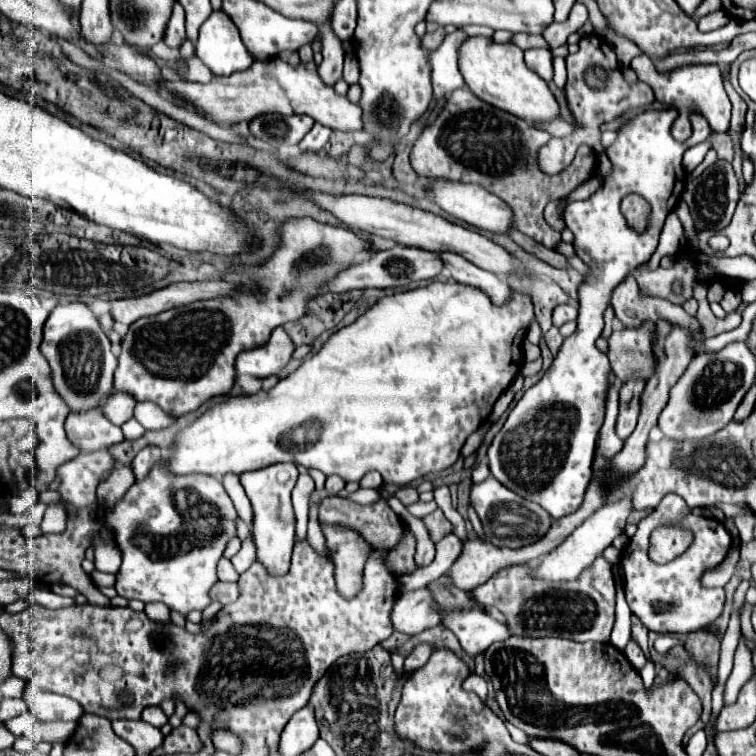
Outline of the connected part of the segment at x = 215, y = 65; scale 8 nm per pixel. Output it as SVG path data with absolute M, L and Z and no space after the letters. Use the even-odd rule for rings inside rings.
M213 11L201 25L195 53L215 75L245 71L255 61L243 45L235 23L223 11Z

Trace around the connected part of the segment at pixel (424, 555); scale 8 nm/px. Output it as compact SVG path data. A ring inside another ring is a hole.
M405 513L403 519L407 521L409 529L413 531L415 539L417 539L415 563L417 563L417 567L427 567L427 565L433 561L433 557L435 557L435 543L433 543L433 539L431 539L431 535L429 535L429 531L427 531L427 527L423 525L421 519L417 519L417 517L409 515L409 513Z

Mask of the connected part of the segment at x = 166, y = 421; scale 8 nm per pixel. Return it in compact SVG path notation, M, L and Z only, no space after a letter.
M149 401L137 403L135 419L143 425L145 431L159 431L159 429L165 429L165 427L171 427L177 423L177 417L161 411L161 407L157 407Z

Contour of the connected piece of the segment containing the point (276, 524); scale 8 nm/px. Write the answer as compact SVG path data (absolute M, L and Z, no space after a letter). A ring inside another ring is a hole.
M275 463L257 471L241 473L239 479L255 513L253 539L257 545L257 561L261 561L269 575L281 577L289 571L291 551L295 545L295 513L291 505L291 491L297 481L297 467L295 463Z

